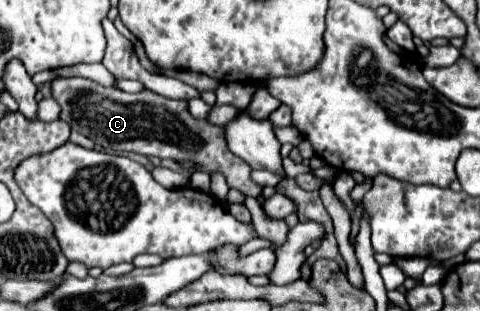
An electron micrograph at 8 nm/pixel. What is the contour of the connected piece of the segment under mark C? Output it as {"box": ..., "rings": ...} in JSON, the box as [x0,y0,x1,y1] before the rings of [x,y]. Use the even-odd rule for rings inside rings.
{"box":[51,78,261,196],"rings":[[[55,78],[51,82],[51,90],[55,102],[61,106],[59,118],[67,122],[71,130],[91,138],[97,146],[107,146],[107,150],[115,152],[169,158],[179,164],[189,162],[195,172],[207,172],[209,176],[215,172],[223,174],[231,188],[237,188],[247,196],[261,196],[261,186],[255,184],[253,192],[253,182],[249,178],[251,166],[229,150],[225,128],[207,120],[193,118],[191,122],[187,100],[171,100],[151,90],[127,94],[115,86],[101,86],[89,78]]]}

